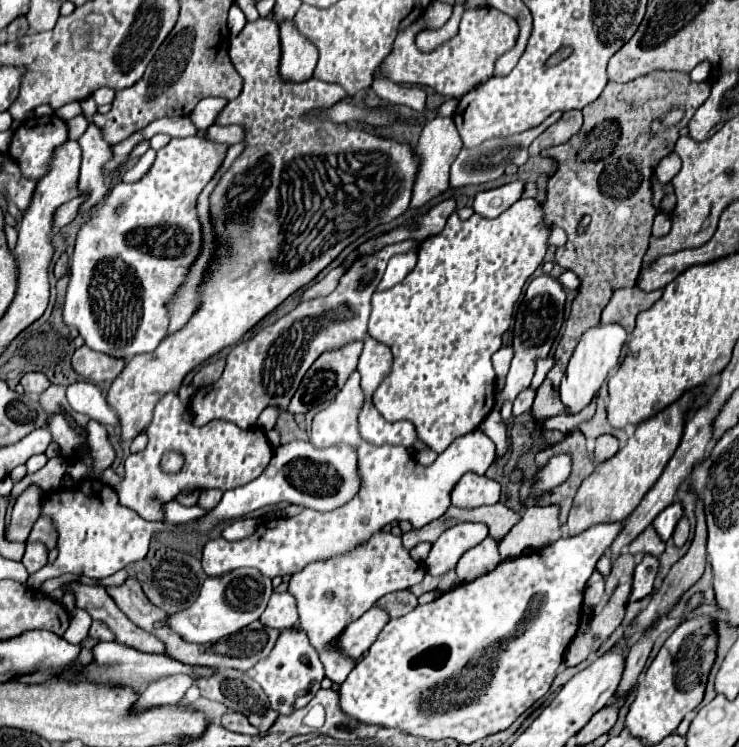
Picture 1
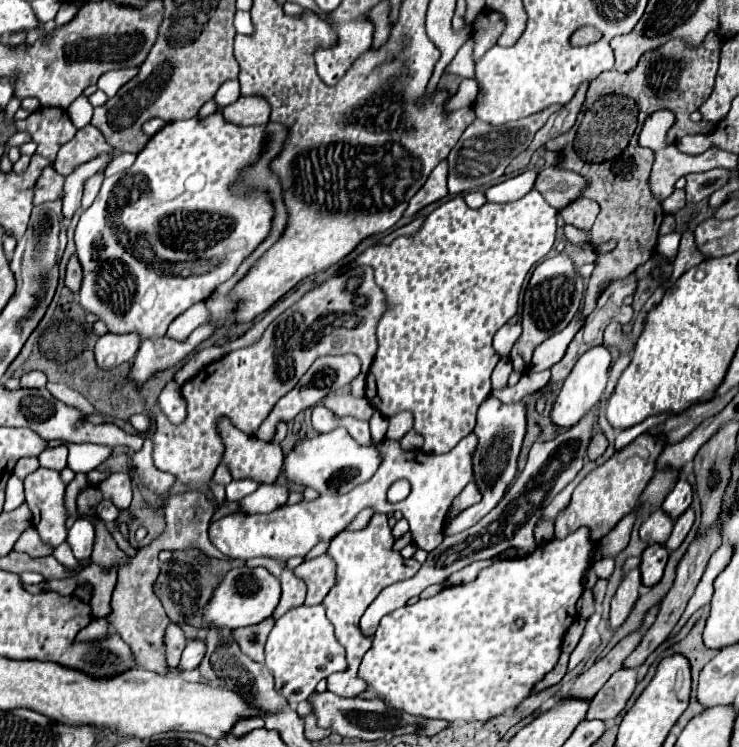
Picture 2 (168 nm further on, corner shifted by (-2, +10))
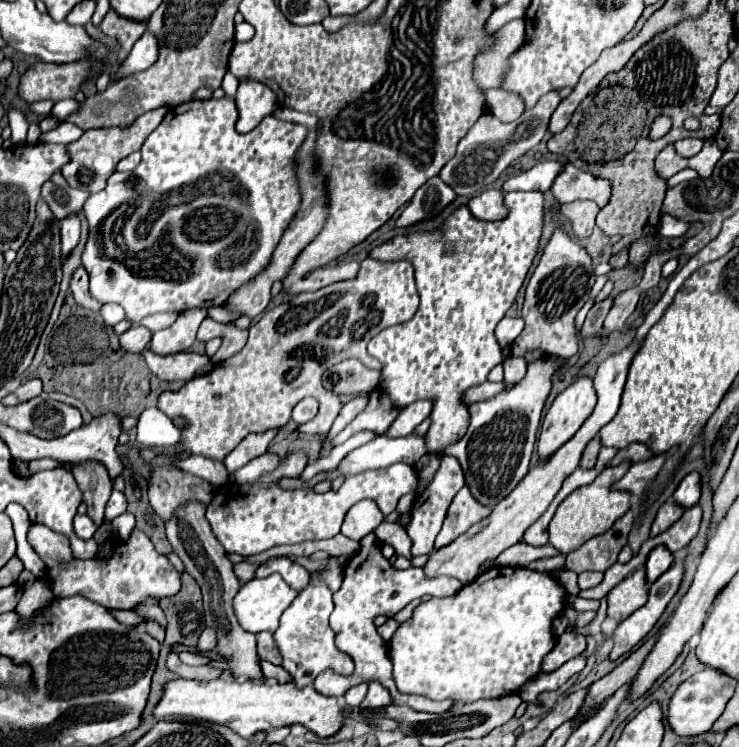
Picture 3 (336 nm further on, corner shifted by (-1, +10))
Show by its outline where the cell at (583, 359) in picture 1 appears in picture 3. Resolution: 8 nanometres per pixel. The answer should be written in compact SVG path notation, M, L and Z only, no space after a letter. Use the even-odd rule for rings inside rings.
M580 376L574 380L574 384L570 384L566 390L562 390L542 420L540 438L538 438L540 460L546 460L552 452L556 452L556 448L560 448L564 442L568 442L576 434L576 430L584 424L584 420L592 414L594 406L596 406L596 390L594 390L590 376Z

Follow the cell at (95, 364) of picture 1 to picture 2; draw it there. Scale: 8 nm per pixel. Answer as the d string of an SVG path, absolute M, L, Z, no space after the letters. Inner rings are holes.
M105 334L95 346L95 360L105 370L115 368L133 360L139 344L141 336L137 334Z

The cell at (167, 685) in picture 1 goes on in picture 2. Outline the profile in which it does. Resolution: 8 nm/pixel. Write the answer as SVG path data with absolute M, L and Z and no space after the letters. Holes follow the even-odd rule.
M189 640L187 648L183 650L179 670L195 670L205 656L205 642L203 640Z

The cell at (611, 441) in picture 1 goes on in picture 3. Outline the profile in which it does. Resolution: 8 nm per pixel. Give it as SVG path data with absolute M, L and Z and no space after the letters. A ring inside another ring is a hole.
M594 436L594 440L586 446L584 454L582 454L582 460L580 460L580 466L582 468L592 468L596 464L596 458L598 458L598 452L600 452L602 444L600 444L600 438Z

